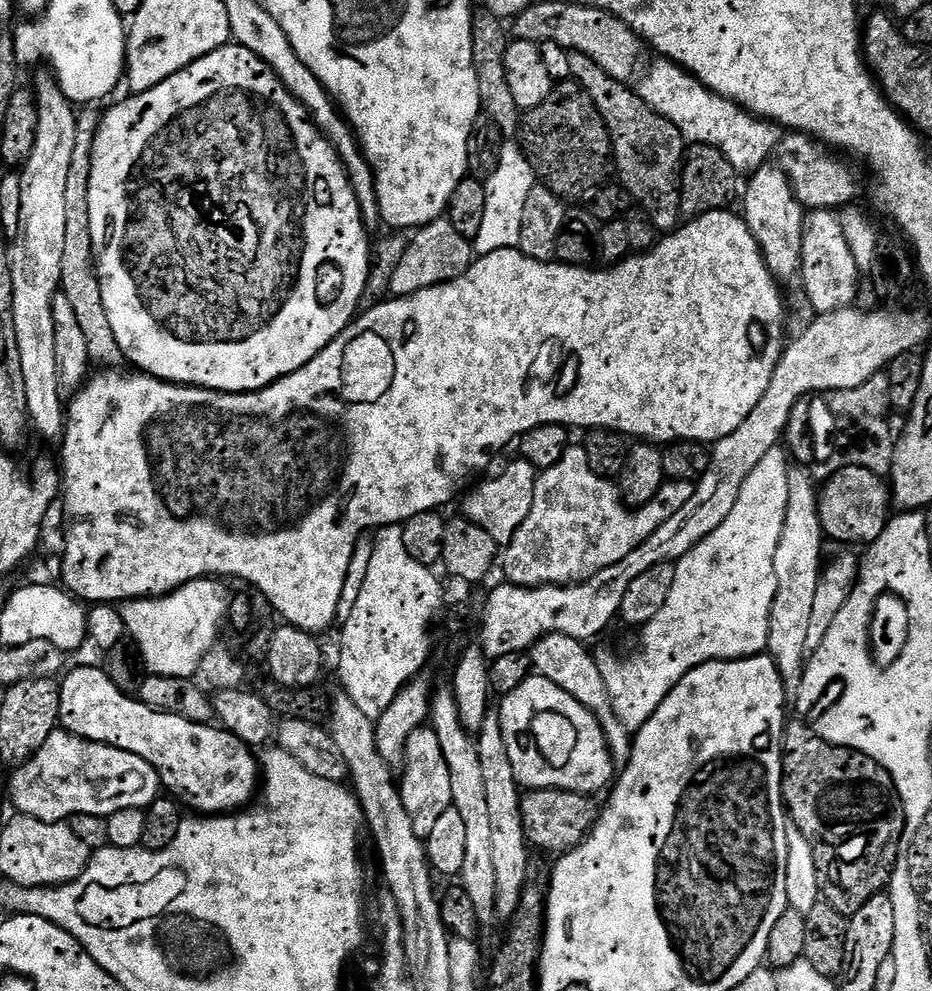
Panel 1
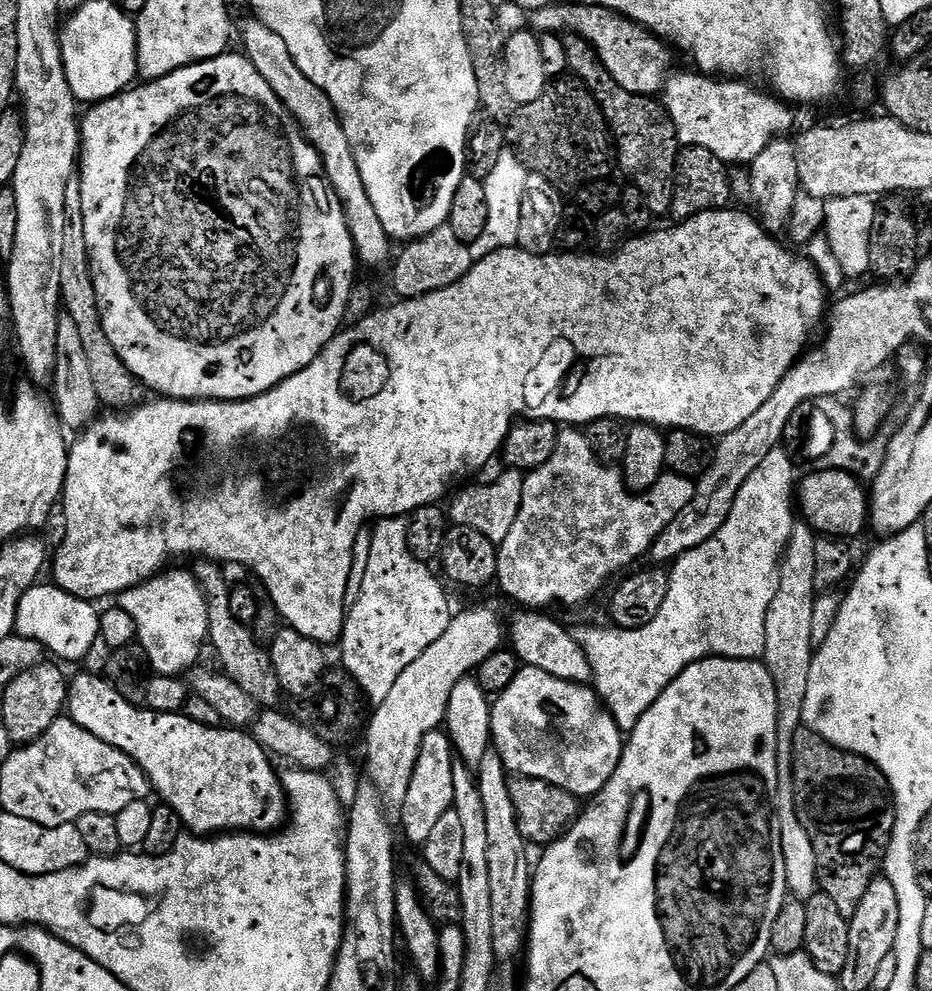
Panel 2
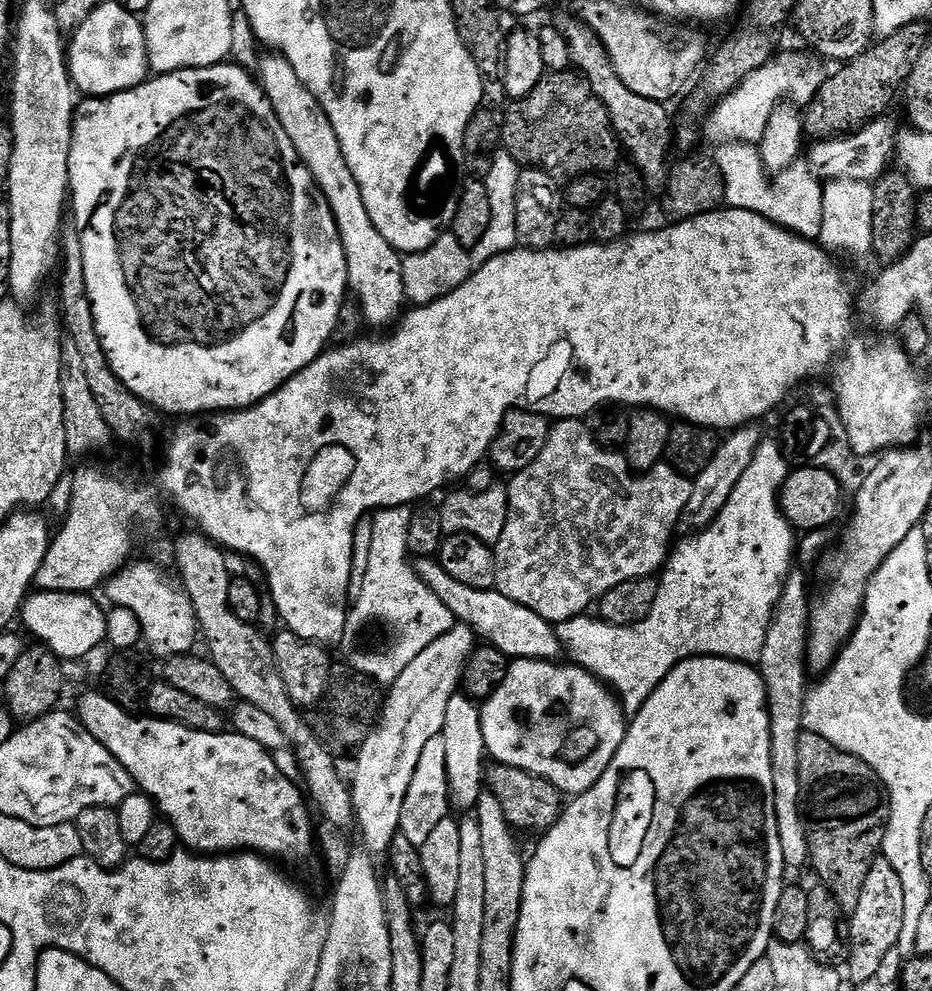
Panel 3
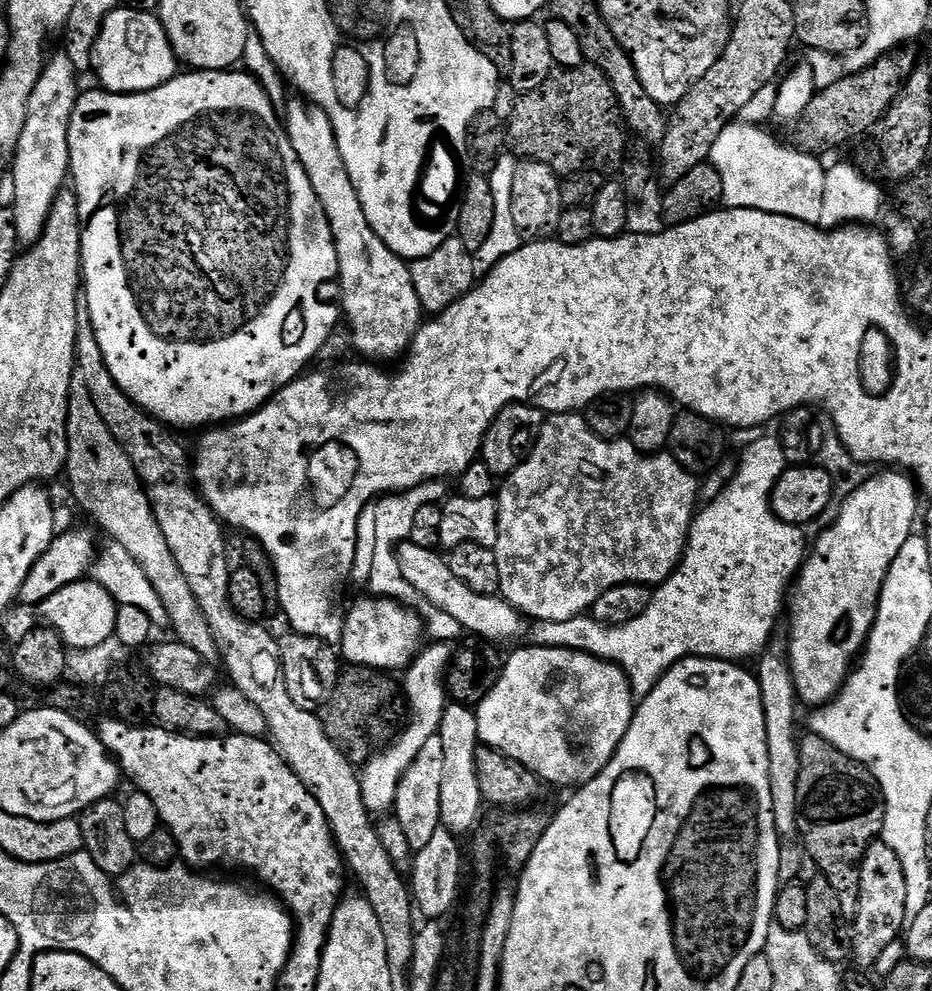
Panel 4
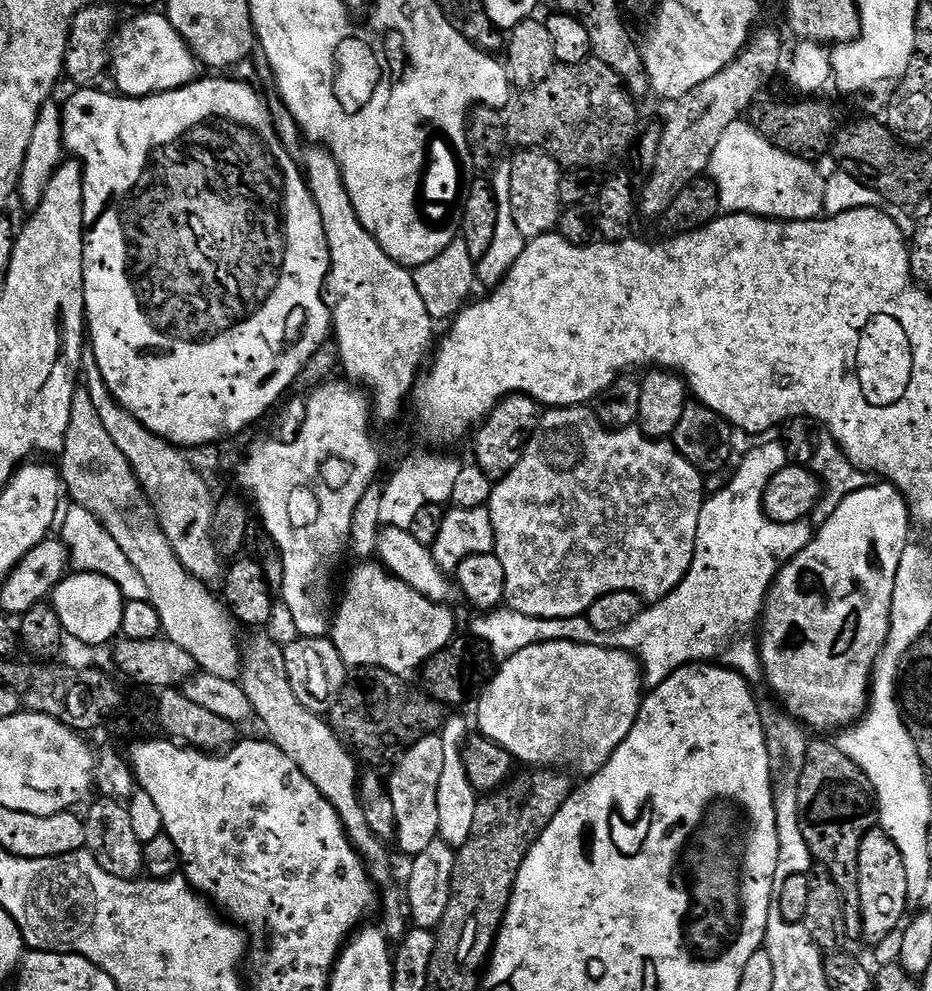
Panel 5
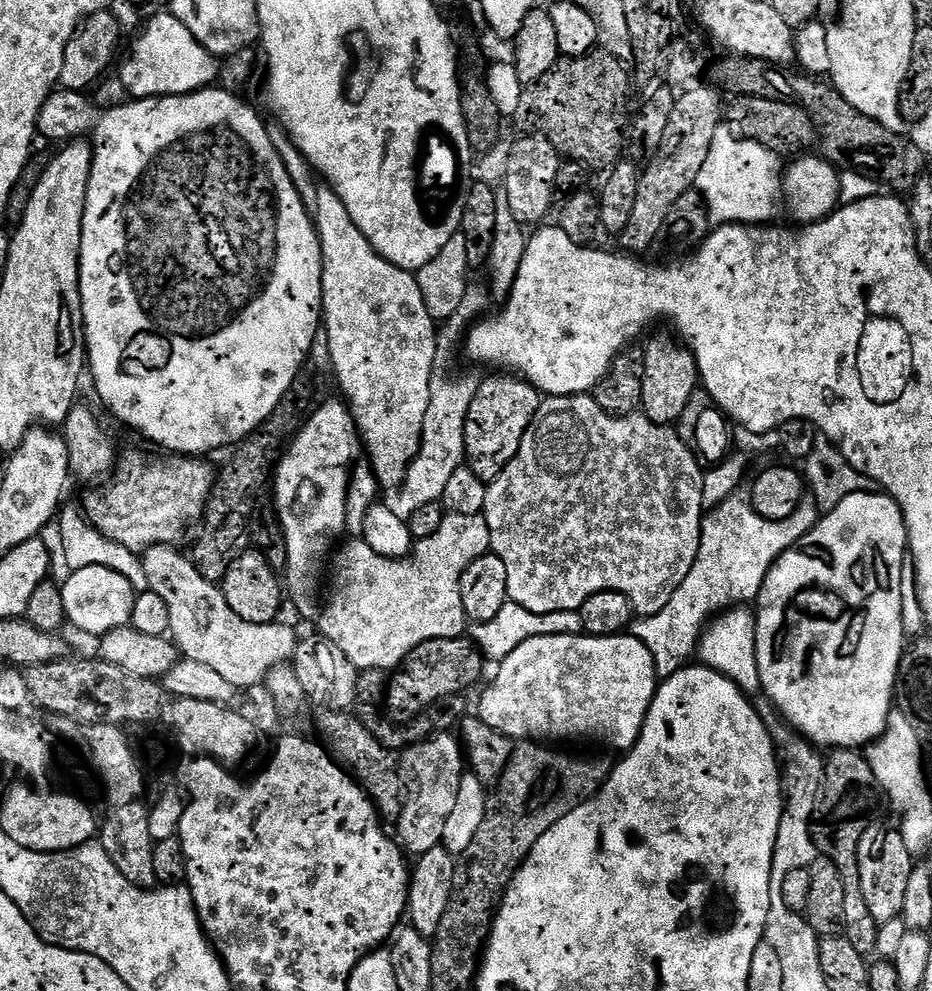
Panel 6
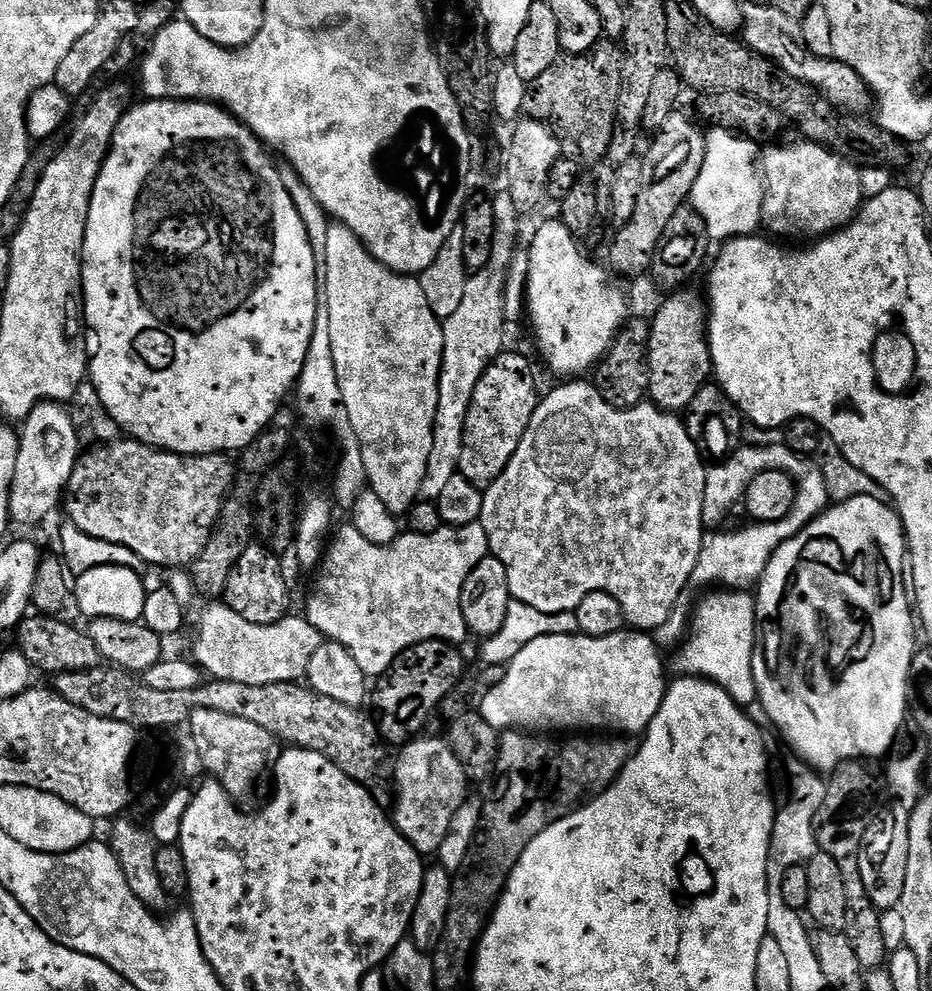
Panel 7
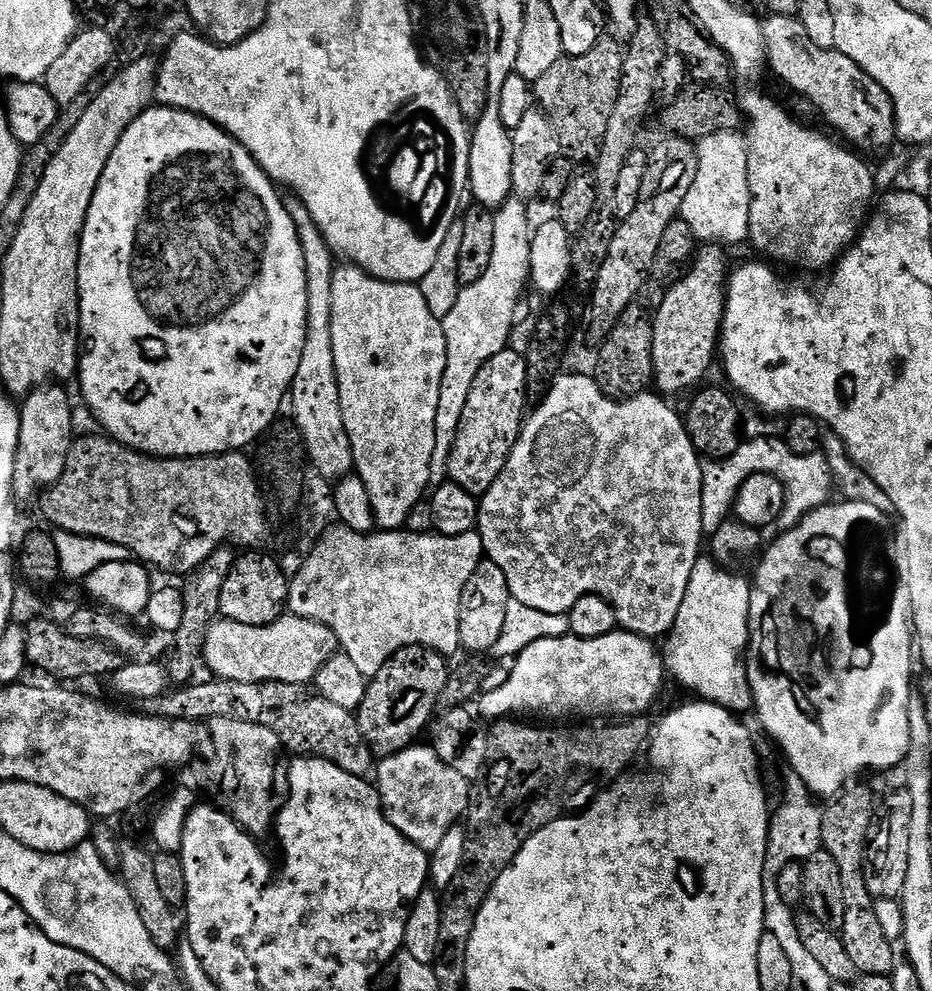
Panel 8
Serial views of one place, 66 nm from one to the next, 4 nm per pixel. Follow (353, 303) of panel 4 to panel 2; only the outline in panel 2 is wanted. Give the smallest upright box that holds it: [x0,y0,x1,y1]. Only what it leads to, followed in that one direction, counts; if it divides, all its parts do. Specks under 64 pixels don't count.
[238,18,393,268]

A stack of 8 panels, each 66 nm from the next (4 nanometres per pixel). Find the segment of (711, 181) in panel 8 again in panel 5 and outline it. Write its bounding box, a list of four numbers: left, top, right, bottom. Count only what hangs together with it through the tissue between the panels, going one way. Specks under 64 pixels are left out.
[708,118,824,220]

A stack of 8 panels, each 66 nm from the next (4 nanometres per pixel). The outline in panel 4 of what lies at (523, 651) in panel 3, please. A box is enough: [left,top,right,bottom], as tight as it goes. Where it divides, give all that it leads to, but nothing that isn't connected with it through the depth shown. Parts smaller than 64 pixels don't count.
[398,542,526,640]

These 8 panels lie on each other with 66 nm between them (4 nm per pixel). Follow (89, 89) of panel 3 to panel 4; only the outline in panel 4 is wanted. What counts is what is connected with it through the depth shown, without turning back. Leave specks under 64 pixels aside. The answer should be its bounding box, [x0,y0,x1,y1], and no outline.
[94,6,178,94]

